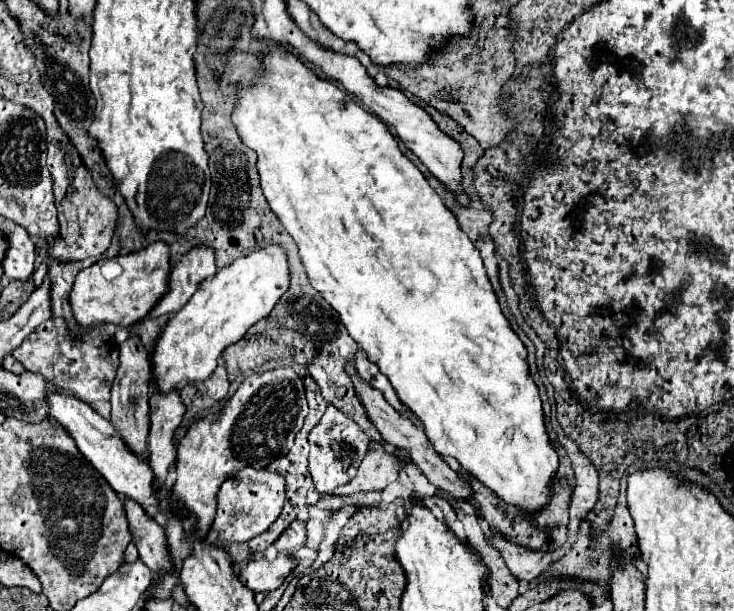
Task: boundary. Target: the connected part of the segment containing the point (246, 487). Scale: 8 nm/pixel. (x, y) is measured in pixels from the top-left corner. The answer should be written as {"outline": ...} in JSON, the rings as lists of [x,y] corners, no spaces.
{"outline":[[[245,469],[233,479],[227,479],[217,493],[217,517],[213,527],[217,529],[217,545],[245,543],[265,533],[281,515],[285,503],[285,479],[273,471]]]}

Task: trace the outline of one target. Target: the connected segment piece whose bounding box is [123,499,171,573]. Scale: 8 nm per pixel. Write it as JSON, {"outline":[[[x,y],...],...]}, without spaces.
{"outline":[[[125,499],[123,505],[127,511],[127,521],[129,521],[129,529],[133,535],[133,543],[139,551],[139,559],[153,573],[161,573],[163,569],[171,569],[163,527],[157,525],[155,519],[149,517],[147,511],[137,501]]]}

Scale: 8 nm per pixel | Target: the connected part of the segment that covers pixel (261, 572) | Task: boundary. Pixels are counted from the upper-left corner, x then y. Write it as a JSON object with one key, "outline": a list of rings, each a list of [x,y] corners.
{"outline":[[[279,553],[273,563],[253,559],[239,571],[239,581],[253,593],[269,593],[283,583],[283,579],[293,571],[293,567],[293,559],[285,553]]]}

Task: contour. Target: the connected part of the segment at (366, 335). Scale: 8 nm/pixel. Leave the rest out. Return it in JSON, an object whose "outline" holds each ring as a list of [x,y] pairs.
{"outline":[[[263,49],[263,63],[267,67],[265,77],[257,79],[251,89],[239,89],[239,101],[235,107],[233,123],[237,123],[237,131],[241,139],[259,155],[257,169],[261,177],[263,195],[267,203],[271,205],[271,211],[279,217],[285,231],[297,243],[299,255],[301,255],[301,261],[305,265],[311,285],[339,313],[341,323],[345,325],[353,341],[367,353],[369,361],[375,363],[379,371],[391,381],[401,403],[407,405],[415,413],[417,419],[421,419],[425,427],[425,435],[433,443],[435,451],[439,455],[455,457],[467,473],[475,475],[483,485],[487,485],[491,491],[497,491],[497,495],[501,495],[501,499],[509,501],[511,505],[519,505],[525,511],[537,511],[537,507],[541,507],[541,503],[545,503],[545,499],[549,497],[549,483],[551,483],[553,471],[557,471],[557,453],[549,445],[549,437],[547,437],[545,423],[543,423],[539,391],[529,375],[527,349],[509,327],[509,321],[505,319],[505,315],[501,313],[493,287],[485,275],[485,267],[483,267],[483,259],[479,251],[469,241],[469,237],[459,229],[455,215],[443,205],[441,197],[429,185],[427,177],[413,165],[411,159],[407,159],[401,153],[389,129],[375,115],[359,107],[351,95],[337,89],[333,83],[319,79],[295,55],[287,51]]]}

